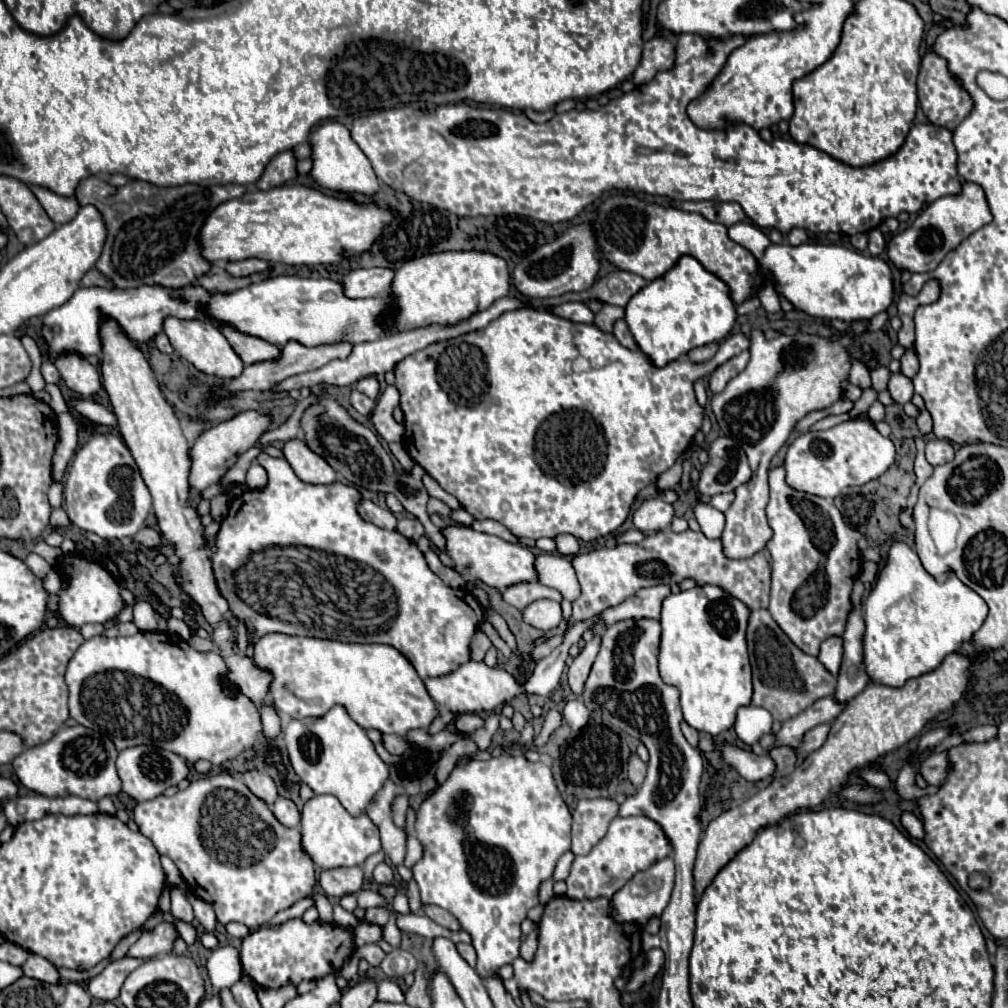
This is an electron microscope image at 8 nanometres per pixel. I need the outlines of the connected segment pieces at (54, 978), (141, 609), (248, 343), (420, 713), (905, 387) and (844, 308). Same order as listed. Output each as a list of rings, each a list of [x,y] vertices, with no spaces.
[[[30,954],[22,968],[24,968],[24,974],[28,978],[36,978],[36,980],[48,982],[48,984],[58,984],[60,982],[58,970],[46,958],[42,958],[38,954]]]
[[[136,602],[134,604],[134,624],[142,632],[154,632],[156,630],[156,618],[154,608],[148,602]]]
[[[220,326],[220,330],[228,338],[230,346],[234,348],[234,352],[248,366],[280,358],[280,348],[278,346],[270,346],[268,342],[262,342],[260,338],[252,338],[248,334],[238,332],[238,330],[230,330],[230,326]]]
[[[266,634],[254,644],[254,662],[274,674],[270,698],[278,712],[286,712],[292,718],[322,716],[332,706],[340,704],[364,730],[376,728],[386,734],[402,736],[414,728],[428,728],[438,714],[414,666],[386,644],[348,644]]]
[[[892,374],[890,376],[890,382],[888,382],[888,392],[892,394],[894,402],[898,404],[906,404],[912,400],[914,396],[914,386],[912,386],[912,380],[904,374]]]
[[[772,244],[766,248],[762,260],[762,266],[774,272],[776,278],[776,290],[784,294],[798,310],[816,316],[816,318],[828,318],[828,320],[870,320],[872,316],[886,312],[890,304],[894,302],[894,280],[892,280],[892,268],[882,260],[868,254],[860,254],[856,250],[848,250],[844,246],[824,246],[824,244],[802,244],[802,246],[788,246],[788,244]]]

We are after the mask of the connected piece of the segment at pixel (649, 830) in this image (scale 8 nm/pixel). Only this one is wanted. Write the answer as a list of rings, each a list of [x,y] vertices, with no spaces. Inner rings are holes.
[[[614,818],[608,826],[606,836],[586,854],[576,856],[572,862],[570,876],[566,880],[566,896],[572,900],[594,900],[598,896],[610,898],[614,892],[618,892],[638,870],[650,868],[658,858],[666,858],[670,854],[670,844],[666,842],[666,836],[662,830],[658,830],[656,822],[650,822],[650,818]]]

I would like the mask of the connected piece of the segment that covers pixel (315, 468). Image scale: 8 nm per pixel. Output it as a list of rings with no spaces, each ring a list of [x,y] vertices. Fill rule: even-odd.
[[[288,440],[282,448],[284,458],[288,460],[288,464],[292,466],[294,474],[306,482],[306,484],[334,484],[336,472],[332,470],[332,466],[324,460],[318,458],[318,454],[310,454],[310,450],[306,450],[306,446],[302,446],[302,442]]]

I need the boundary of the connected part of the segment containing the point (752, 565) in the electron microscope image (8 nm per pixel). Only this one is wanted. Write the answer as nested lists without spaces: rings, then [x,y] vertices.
[[[690,528],[680,534],[672,530],[660,530],[658,534],[648,534],[638,544],[620,544],[614,548],[578,554],[572,558],[572,566],[582,586],[580,598],[572,602],[574,620],[592,618],[602,610],[630,598],[630,594],[634,594],[640,588],[656,584],[672,586],[680,584],[686,578],[692,578],[696,586],[718,586],[752,610],[768,608],[770,564],[764,552],[758,552],[744,560],[732,560],[724,554],[720,540],[710,540],[702,532],[694,532]]]

